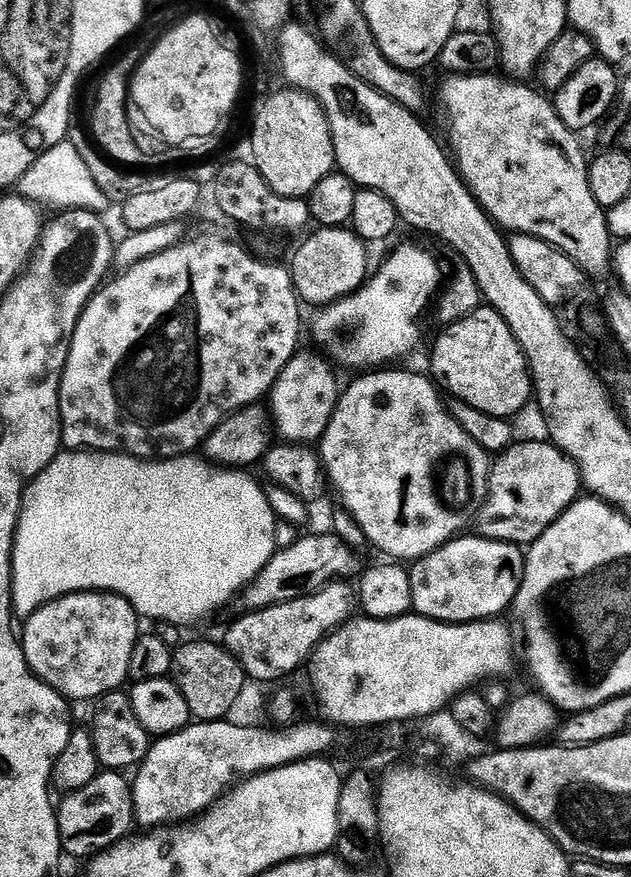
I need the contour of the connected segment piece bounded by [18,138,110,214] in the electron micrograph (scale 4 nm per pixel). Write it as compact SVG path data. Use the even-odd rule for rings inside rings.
M67 138L58 146L40 154L34 166L30 166L26 174L22 174L18 192L25 200L30 200L33 204L41 206L49 204L50 207L56 208L52 210L79 210L104 214L110 204L110 197L102 190L98 190L98 184L91 177L90 170L82 162L78 150L74 150L74 146Z

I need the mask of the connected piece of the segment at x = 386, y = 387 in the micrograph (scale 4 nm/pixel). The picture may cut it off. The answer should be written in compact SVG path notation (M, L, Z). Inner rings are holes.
M373 370L367 374L360 374L355 377L356 381L348 389L339 393L336 409L330 418L327 430L324 431L323 439L318 444L318 455L323 463L327 479L336 487L340 495L339 507L356 520L358 526L366 534L369 545L380 552L385 552L385 557L396 562L415 562L424 556L430 555L438 550L443 544L450 540L457 539L465 531L468 523L475 521L484 508L488 497L488 476L492 472L493 461L489 453L485 452L470 434L452 417L451 411L440 401L441 389L427 375L419 376L416 372L388 372L392 370Z

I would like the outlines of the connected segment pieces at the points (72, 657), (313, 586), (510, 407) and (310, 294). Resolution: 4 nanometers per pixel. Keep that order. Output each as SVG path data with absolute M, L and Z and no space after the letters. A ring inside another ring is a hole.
M73 592L71 596L61 596L59 600L43 604L33 616L23 621L22 643L26 662L36 677L69 701L95 702L107 692L117 691L123 685L120 683L128 680L130 654L134 654L136 639L142 635L139 623L141 621L130 602L110 592Z
M334 534L328 536L304 536L297 538L288 548L281 548L272 553L266 566L248 584L242 593L244 608L250 612L257 612L282 602L297 600L303 596L331 584L337 578L348 578L356 568L357 556L351 549Z
M481 306L474 314L447 325L443 331L432 354L433 373L431 372L441 389L449 388L455 399L474 406L474 410L482 410L482 414L491 416L513 418L533 403L532 371L528 369L526 354L522 346L518 346L518 338L514 338L510 326L506 326L504 319L493 308Z
M348 226L342 228L317 227L315 231L316 233L309 240L301 242L300 249L293 254L290 271L292 284L296 287L296 295L301 301L305 305L323 306L346 298L364 287L364 281L370 275L369 245Z

